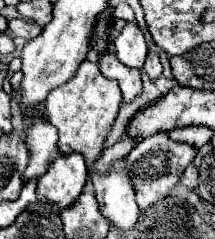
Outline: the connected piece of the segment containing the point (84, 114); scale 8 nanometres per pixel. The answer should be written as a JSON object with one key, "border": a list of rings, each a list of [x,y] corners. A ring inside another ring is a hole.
{"border":[[[85,59],[79,65],[77,73],[67,83],[55,87],[47,95],[47,101],[45,101],[49,123],[55,125],[59,131],[59,151],[61,153],[73,153],[73,151],[81,153],[85,157],[87,165],[91,165],[101,153],[105,135],[107,135],[113,119],[117,117],[121,101],[123,101],[121,89],[117,85],[117,81],[101,75],[99,65]]]}

